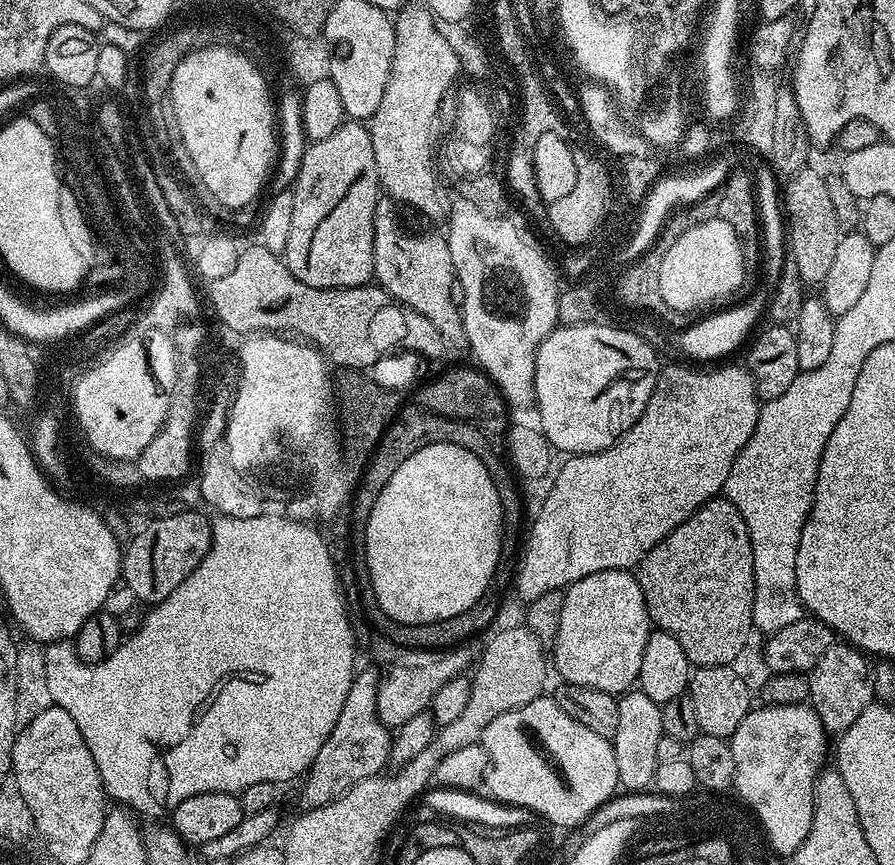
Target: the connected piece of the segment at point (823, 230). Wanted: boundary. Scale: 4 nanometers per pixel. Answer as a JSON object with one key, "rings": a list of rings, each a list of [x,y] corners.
{"rings":[[[805,166],[792,173],[782,184],[782,216],[786,221],[786,252],[798,266],[801,282],[806,286],[823,285],[826,274],[834,262],[841,230],[834,218],[827,179]]]}

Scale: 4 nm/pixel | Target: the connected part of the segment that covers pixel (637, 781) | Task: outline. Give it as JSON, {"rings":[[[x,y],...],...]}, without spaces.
{"rings":[[[629,690],[618,699],[618,730],[614,730],[611,740],[614,758],[618,762],[619,787],[632,794],[640,794],[653,787],[652,779],[658,758],[658,742],[664,736],[662,726],[662,707],[655,704],[639,690]]]}

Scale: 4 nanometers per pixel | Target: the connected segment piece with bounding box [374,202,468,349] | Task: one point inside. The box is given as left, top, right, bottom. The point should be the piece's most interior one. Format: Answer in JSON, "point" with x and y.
{"point":[414,268]}

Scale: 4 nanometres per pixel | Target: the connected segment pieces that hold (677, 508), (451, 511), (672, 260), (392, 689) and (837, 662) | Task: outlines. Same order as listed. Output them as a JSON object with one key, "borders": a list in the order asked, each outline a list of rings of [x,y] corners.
{"borders":[[[[720,366],[709,367],[712,368],[709,372],[695,372],[692,368],[665,367],[656,378],[656,385],[650,394],[650,402],[646,402],[646,410],[642,410],[638,422],[634,422],[634,426],[630,426],[628,433],[621,436],[614,446],[601,452],[582,452],[569,455],[565,459],[568,461],[561,468],[559,465],[555,469],[554,475],[551,477],[552,485],[549,486],[548,493],[545,494],[544,501],[541,502],[540,509],[537,510],[536,517],[532,520],[532,529],[529,530],[528,541],[524,544],[524,561],[521,562],[520,569],[517,572],[515,569],[514,572],[514,584],[516,580],[516,592],[521,596],[521,601],[527,602],[538,598],[538,594],[567,589],[568,585],[574,583],[575,580],[581,580],[590,574],[598,574],[602,570],[635,569],[642,557],[650,550],[654,550],[654,546],[658,546],[658,542],[662,542],[662,538],[666,538],[666,534],[670,534],[678,525],[686,522],[686,518],[690,518],[690,514],[694,514],[703,504],[717,499],[723,493],[726,478],[730,478],[730,470],[734,466],[742,446],[746,446],[750,434],[754,432],[761,401],[756,395],[752,373],[748,371],[747,367],[716,367]]],[[[449,444],[426,446],[411,454],[410,458],[406,458],[406,462],[398,466],[398,470],[394,471],[390,480],[384,485],[377,496],[377,501],[374,502],[374,508],[370,510],[369,520],[365,524],[365,536],[365,561],[369,566],[370,582],[373,584],[378,606],[390,619],[397,620],[400,624],[438,622],[446,618],[454,618],[454,614],[462,614],[462,610],[470,610],[470,606],[484,599],[485,592],[493,587],[496,567],[502,563],[501,541],[504,539],[502,504],[498,500],[498,493],[490,480],[486,466],[478,457],[470,454],[470,450],[462,450],[462,446]]],[[[715,219],[686,230],[686,234],[666,250],[666,258],[662,258],[662,266],[656,275],[656,288],[670,310],[693,314],[731,292],[739,293],[743,277],[742,246],[738,234],[734,234],[730,222]]],[[[461,646],[442,652],[417,652],[415,650],[406,650],[400,654],[400,657],[388,668],[388,673],[383,673],[376,690],[376,716],[383,722],[384,727],[389,730],[401,728],[414,714],[429,711],[434,694],[438,686],[446,686],[450,678],[461,675],[465,671],[464,667],[468,664],[467,647]]],[[[834,642],[823,652],[822,658],[809,673],[808,702],[827,733],[845,732],[862,714],[862,710],[875,699],[876,689],[874,690],[873,684],[860,682],[860,659],[862,654],[859,649],[847,642]]]]}

